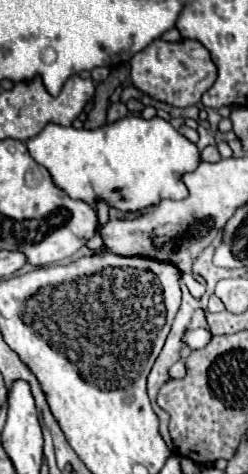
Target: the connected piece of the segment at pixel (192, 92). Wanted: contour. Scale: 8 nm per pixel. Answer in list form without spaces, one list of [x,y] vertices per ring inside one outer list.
[[[163,39],[153,41],[147,49],[131,57],[131,83],[141,93],[153,97],[155,101],[173,107],[191,107],[201,101],[201,95],[211,89],[217,79],[217,67],[211,53],[193,39],[181,39],[177,43],[167,43]]]

